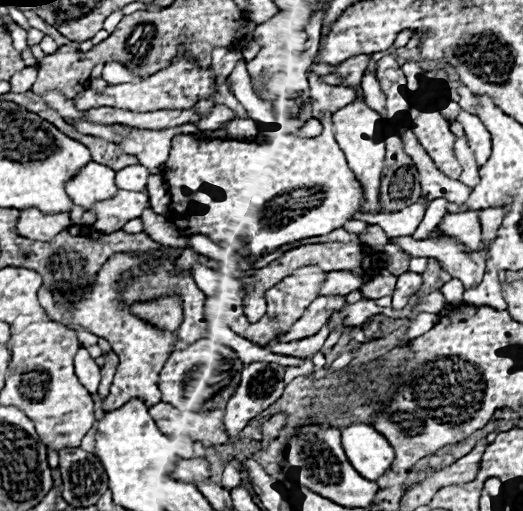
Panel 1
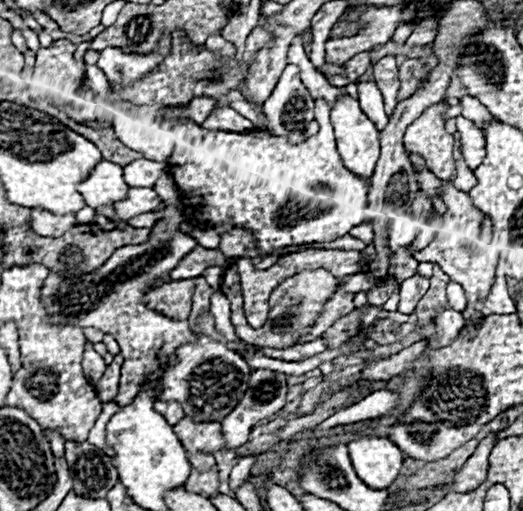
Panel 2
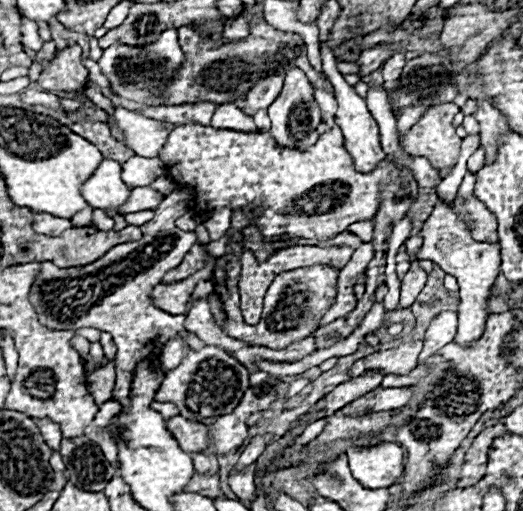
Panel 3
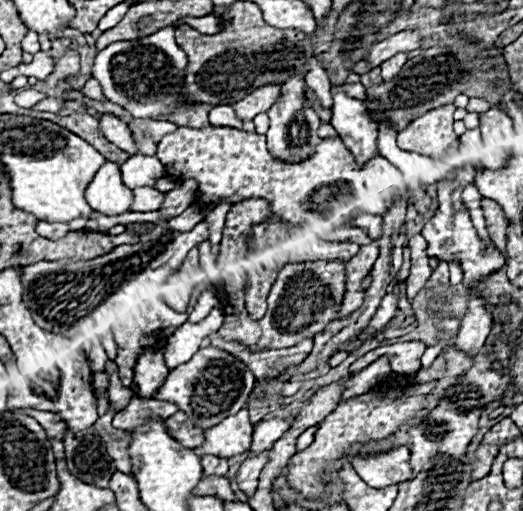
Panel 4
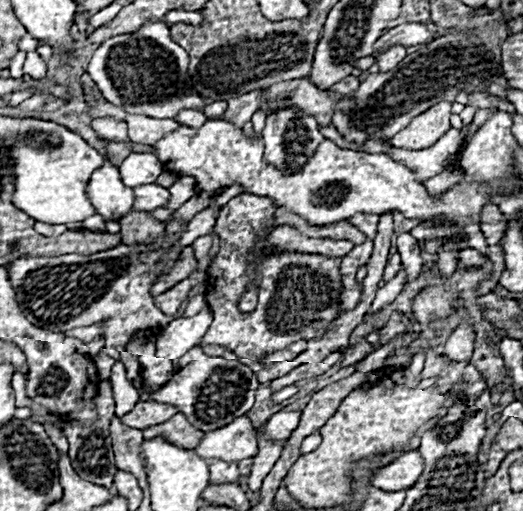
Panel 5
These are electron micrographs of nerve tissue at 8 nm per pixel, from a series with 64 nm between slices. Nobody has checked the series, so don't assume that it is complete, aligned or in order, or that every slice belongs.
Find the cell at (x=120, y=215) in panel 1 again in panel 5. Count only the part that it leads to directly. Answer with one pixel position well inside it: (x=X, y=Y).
(x=151, y=197)

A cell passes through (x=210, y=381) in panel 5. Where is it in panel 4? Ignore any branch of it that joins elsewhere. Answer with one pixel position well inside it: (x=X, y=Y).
(x=213, y=385)

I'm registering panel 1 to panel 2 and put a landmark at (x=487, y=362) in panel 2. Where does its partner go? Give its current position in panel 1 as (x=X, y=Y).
(x=484, y=356)

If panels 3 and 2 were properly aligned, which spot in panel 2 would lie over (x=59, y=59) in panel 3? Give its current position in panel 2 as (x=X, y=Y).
(x=55, y=58)

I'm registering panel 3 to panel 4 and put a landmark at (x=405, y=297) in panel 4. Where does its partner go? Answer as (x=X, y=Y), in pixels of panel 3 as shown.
(x=402, y=299)

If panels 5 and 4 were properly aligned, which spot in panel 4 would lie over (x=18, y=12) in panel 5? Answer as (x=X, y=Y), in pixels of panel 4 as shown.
(x=23, y=15)

